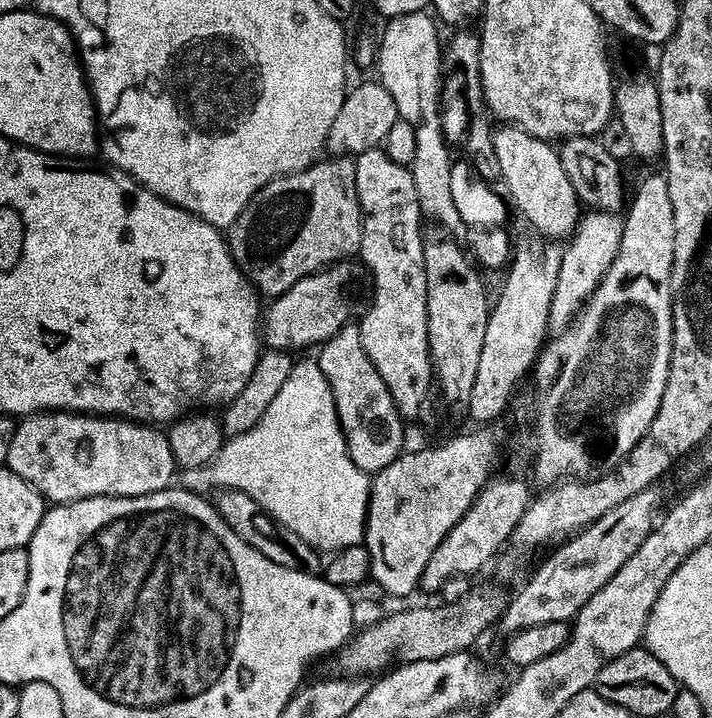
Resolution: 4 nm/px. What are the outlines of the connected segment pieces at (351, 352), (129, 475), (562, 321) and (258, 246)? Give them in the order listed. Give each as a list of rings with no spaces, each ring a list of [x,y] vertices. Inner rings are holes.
[[[355,323],[347,324],[325,344],[319,345],[319,352],[318,363],[334,394],[338,422],[354,466],[369,474],[380,472],[405,451],[406,424],[396,408],[386,382],[382,382],[382,374],[374,370],[374,362],[370,362],[366,350],[362,350],[359,327]]]
[[[59,410],[34,412],[17,423],[6,466],[52,504],[69,504],[95,496],[154,494],[169,487],[178,472],[168,437],[159,427]]]
[[[588,210],[581,215],[575,232],[560,253],[558,282],[554,286],[554,298],[550,302],[549,329],[563,330],[572,323],[580,307],[588,300],[588,295],[596,289],[598,282],[602,282],[606,270],[610,270],[610,262],[614,262],[618,246],[622,242],[623,229],[624,221],[615,212]]]
[[[348,154],[328,159],[332,160],[321,159],[300,172],[288,172],[263,184],[227,229],[234,262],[261,297],[281,296],[294,282],[359,253],[362,213],[356,193],[356,162]]]

